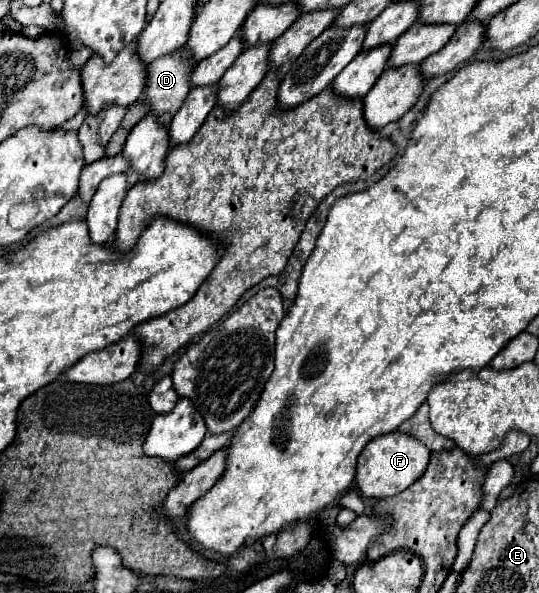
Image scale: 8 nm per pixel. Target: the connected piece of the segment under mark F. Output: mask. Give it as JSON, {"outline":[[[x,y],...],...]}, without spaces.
{"outline":[[[392,432],[378,436],[366,444],[362,454],[358,456],[358,472],[356,472],[356,484],[362,496],[366,498],[388,498],[396,496],[398,492],[406,490],[412,486],[422,474],[424,468],[428,466],[430,460],[430,450],[420,444],[420,440],[402,434],[402,432]]]}

